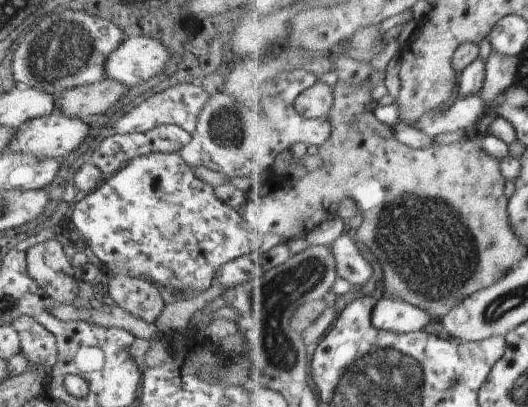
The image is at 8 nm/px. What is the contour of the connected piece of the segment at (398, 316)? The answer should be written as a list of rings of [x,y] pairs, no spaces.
[[[380,293],[374,312],[374,325],[378,329],[409,334],[424,331],[431,323],[433,317],[425,309]]]

